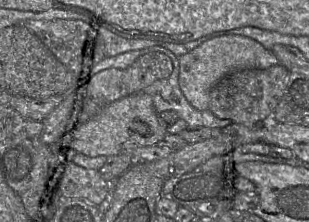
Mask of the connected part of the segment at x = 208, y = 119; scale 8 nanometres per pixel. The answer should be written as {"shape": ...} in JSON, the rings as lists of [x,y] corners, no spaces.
{"shape":[[[154,45],[151,49],[141,49],[141,57],[137,58],[132,64],[120,69],[109,69],[101,72],[80,86],[54,108],[42,120],[42,141],[52,149],[56,148],[63,135],[88,123],[114,101],[135,93],[150,95],[158,114],[169,110],[176,112],[179,119],[186,122],[187,129],[206,127],[221,130],[232,124],[229,120],[217,118],[209,110],[199,111],[188,102],[179,86],[179,70],[179,57],[169,49],[159,45]]]}

